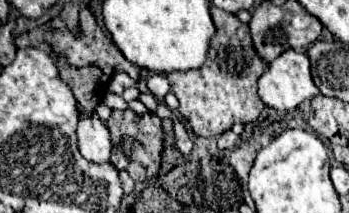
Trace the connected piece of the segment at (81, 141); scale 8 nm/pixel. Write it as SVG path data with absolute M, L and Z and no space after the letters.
M97 115L83 117L77 125L79 153L91 163L111 163L111 141L105 123Z

